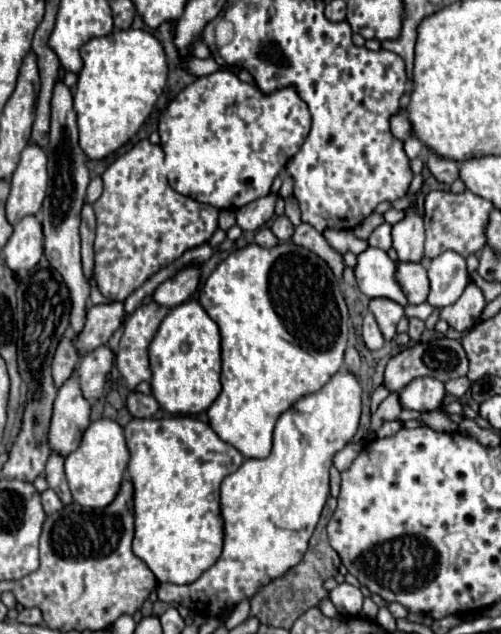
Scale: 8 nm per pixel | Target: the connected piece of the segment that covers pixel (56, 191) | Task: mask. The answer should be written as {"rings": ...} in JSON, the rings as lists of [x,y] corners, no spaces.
{"rings":[[[58,81],[52,93],[52,121],[50,121],[50,145],[48,153],[48,193],[42,205],[42,227],[44,227],[44,255],[50,265],[62,275],[68,291],[70,291],[70,327],[74,337],[78,337],[86,323],[86,309],[88,309],[88,295],[90,285],[84,277],[82,261],[80,261],[80,209],[86,199],[86,187],[90,181],[86,155],[78,145],[78,127],[76,127],[76,111],[72,107],[72,93],[70,89]]]}

